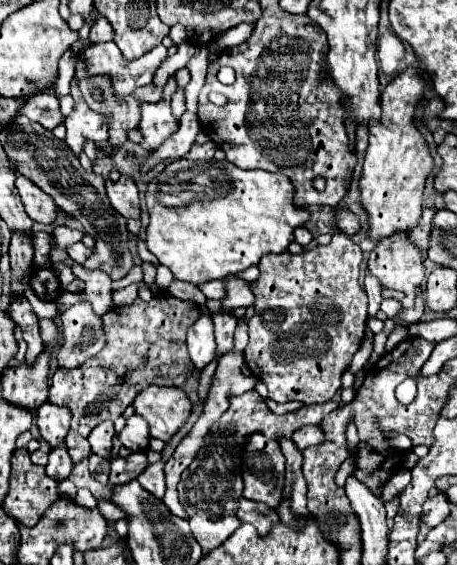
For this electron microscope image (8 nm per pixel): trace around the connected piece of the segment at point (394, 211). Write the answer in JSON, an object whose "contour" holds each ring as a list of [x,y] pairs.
{"contour":[[[416,69],[402,71],[384,87],[380,95],[380,121],[370,123],[370,145],[366,151],[358,191],[360,203],[368,213],[368,239],[374,243],[392,233],[410,231],[416,227],[422,213],[424,181],[434,165],[424,137],[414,127],[414,107],[422,99],[424,87],[426,81]]]}

